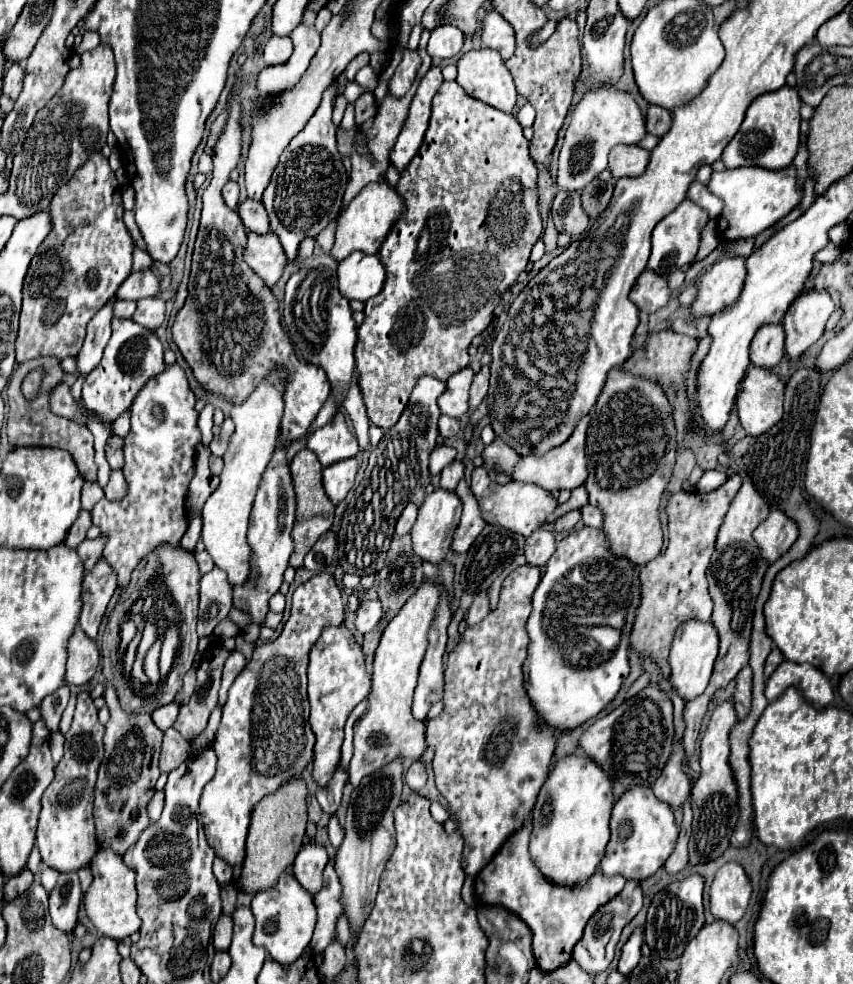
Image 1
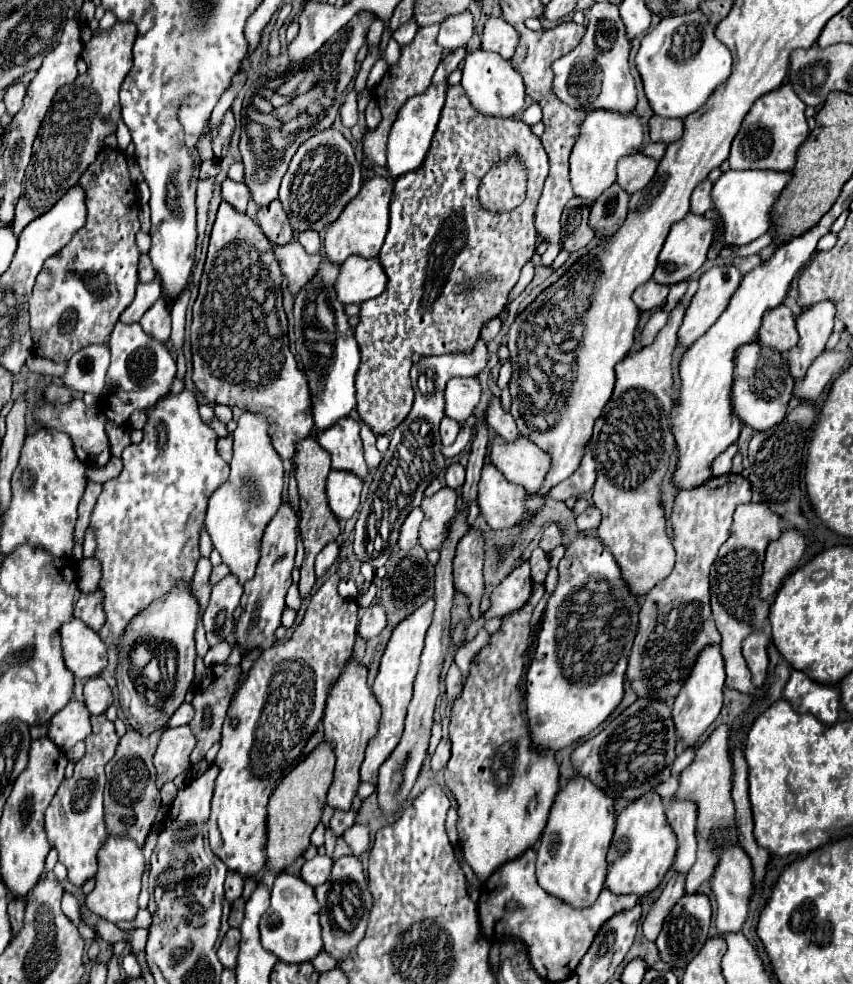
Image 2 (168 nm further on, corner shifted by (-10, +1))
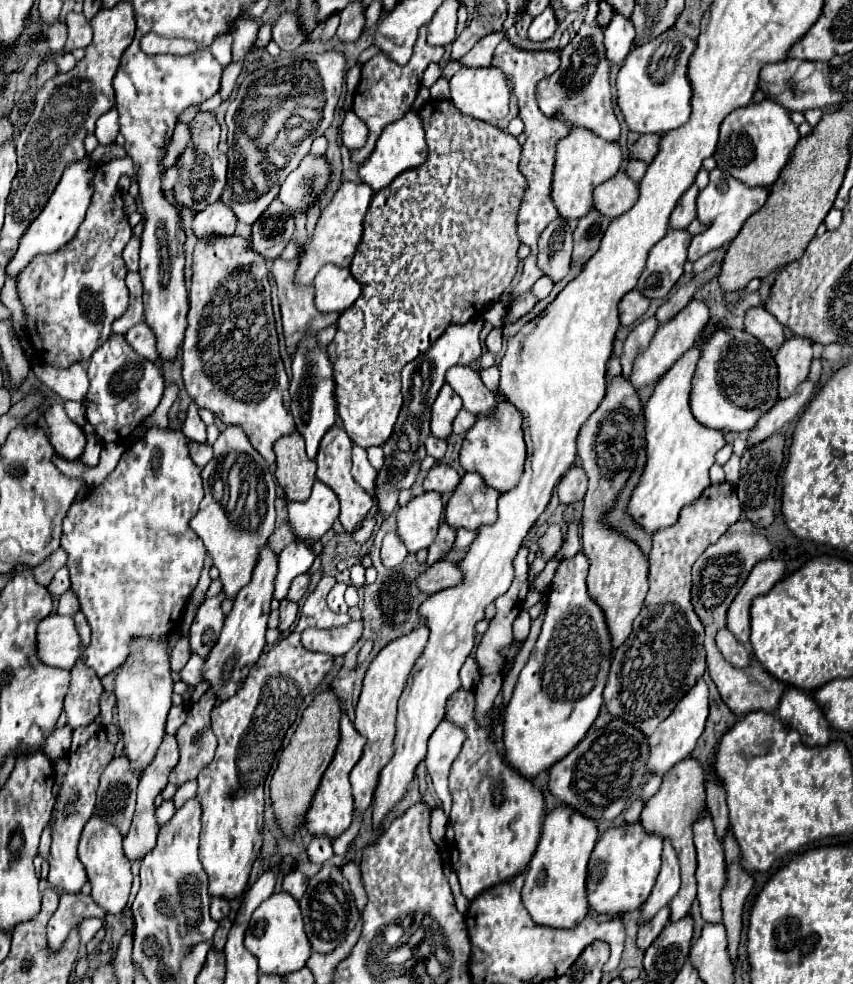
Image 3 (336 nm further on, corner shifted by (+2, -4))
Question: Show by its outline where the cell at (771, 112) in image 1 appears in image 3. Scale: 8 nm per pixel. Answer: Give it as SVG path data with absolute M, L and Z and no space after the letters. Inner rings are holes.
M764 99L762 103L750 103L742 109L732 111L722 121L720 141L718 141L714 159L722 171L730 173L744 185L772 187L780 171L790 161L790 155L798 139L800 139L800 133L794 121L790 119L790 113L782 105L770 99Z

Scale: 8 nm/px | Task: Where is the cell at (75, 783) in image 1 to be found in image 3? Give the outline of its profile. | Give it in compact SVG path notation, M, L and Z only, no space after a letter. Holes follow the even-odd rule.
M90 723L86 727L74 729L72 745L70 745L66 757L68 757L68 773L66 773L64 785L60 789L60 795L58 795L58 817L52 825L52 847L50 847L50 857L48 857L48 865L50 865L48 881L50 881L52 889L58 889L62 893L80 893L82 885L88 879L86 879L84 865L80 863L80 859L76 855L76 847L78 847L80 833L82 833L86 821L94 813L100 773L104 771L104 765L108 765L108 761L112 761L114 745L108 741L102 725Z

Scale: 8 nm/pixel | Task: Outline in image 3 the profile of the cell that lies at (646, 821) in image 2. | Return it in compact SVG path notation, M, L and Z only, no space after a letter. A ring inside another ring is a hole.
M624 825L608 829L596 843L586 877L586 899L594 913L622 915L642 907L648 899L662 863L662 839L648 835L642 825Z

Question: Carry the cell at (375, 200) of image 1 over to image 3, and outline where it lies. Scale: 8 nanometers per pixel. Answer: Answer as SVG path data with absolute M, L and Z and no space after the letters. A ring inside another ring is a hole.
M344 181L340 185L340 189L336 191L334 199L322 209L322 215L314 227L314 233L304 241L302 249L304 249L304 257L300 259L300 265L296 269L296 283L300 285L312 285L316 273L332 263L338 267L350 267L350 261L356 253L356 245L362 237L362 229L364 229L364 215L370 207L372 201L372 189L364 183L352 183L352 181Z

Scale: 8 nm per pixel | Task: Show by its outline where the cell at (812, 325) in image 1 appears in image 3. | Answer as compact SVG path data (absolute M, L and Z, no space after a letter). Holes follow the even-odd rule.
M790 337L776 353L778 365L778 397L790 397L796 387L808 377L812 363L812 341Z

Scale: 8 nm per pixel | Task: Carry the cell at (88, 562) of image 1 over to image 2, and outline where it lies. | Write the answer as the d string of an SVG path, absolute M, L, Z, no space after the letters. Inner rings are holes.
M84 558L78 564L78 590L80 592L92 592L98 590L100 582L100 564L96 564L96 558Z

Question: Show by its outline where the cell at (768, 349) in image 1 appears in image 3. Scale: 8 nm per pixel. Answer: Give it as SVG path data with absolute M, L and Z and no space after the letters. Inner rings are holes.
M764 305L752 307L746 313L744 329L760 339L762 345L766 345L770 351L776 351L784 343L784 327L780 321L764 309Z

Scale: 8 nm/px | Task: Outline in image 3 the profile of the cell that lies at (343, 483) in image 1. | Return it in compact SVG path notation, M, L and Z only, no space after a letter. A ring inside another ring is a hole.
M316 481L306 503L288 503L288 525L298 541L312 545L332 527L338 513L340 505L336 493L322 481Z

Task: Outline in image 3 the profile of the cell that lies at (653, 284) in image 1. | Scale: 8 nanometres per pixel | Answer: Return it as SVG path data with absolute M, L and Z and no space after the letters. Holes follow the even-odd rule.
M632 289L630 293L626 293L624 299L620 301L620 323L624 327L632 325L636 319L640 319L646 313L648 303L650 301L640 291L636 291L636 289Z

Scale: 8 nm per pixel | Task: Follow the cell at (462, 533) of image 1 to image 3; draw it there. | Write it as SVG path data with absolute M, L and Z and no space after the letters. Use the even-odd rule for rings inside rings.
M444 559L444 561L438 561L436 565L430 565L416 581L418 581L418 589L422 593L432 595L440 589L456 585L460 579L462 579L462 573L456 567L456 563Z

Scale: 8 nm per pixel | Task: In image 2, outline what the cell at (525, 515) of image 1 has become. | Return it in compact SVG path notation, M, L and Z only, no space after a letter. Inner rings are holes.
M484 464L482 478L478 482L478 506L490 528L494 528L494 530L512 528L512 526L518 526L520 522L528 520L530 518L528 508L526 508L528 498L530 498L530 494L524 492L522 486L508 482L494 464Z

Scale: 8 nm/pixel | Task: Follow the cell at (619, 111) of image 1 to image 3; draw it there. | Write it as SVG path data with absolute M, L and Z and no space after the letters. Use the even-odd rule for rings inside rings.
M572 129L566 139L556 145L556 161L552 173L552 201L566 221L578 221L592 209L592 191L596 185L614 177L620 169L622 153L618 143L608 143L588 129Z

